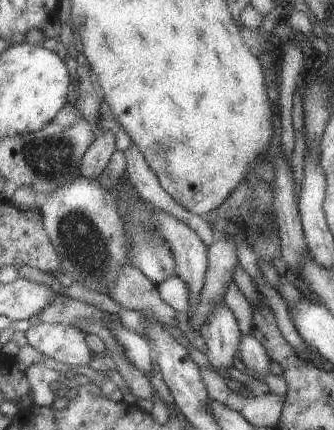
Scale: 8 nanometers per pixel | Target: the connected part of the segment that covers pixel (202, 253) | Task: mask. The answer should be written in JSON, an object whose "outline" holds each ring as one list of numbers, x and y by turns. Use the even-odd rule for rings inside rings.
{"outline":[[160,211,156,215,156,220,159,234,169,243,177,258,175,274,185,280,191,289,191,307,187,318,193,317,197,306,201,303,201,292,206,284,206,273,209,267,209,246,200,240,200,236,190,226,186,226,180,220,176,220,174,216,170,216,166,211]]}

